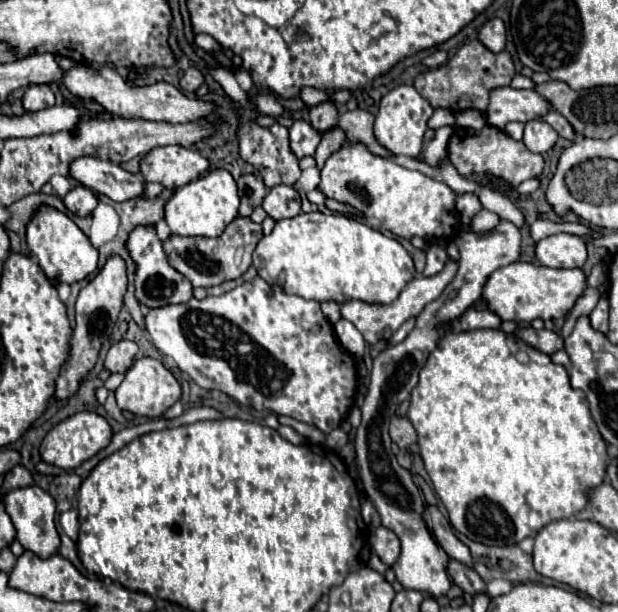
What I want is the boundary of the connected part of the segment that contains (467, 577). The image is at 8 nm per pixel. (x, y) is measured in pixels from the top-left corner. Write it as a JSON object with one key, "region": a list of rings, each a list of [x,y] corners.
{"region":[[[450,559],[450,563],[448,563],[448,573],[450,573],[450,577],[452,577],[452,581],[464,591],[464,593],[468,593],[468,595],[480,595],[480,593],[488,593],[488,589],[486,589],[486,583],[480,579],[480,575],[474,571],[474,569],[470,569],[470,567],[462,567],[462,563],[458,563],[458,561],[454,561],[454,559]]]}

